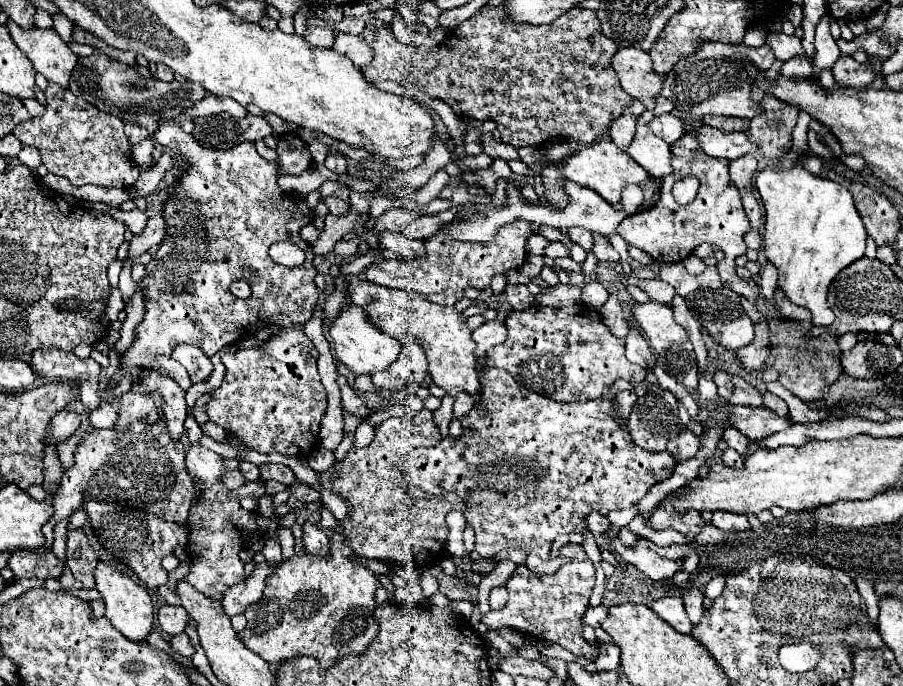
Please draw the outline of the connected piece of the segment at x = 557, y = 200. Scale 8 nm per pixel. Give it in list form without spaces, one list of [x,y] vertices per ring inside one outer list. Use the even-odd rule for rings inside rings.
[[[611,139],[595,141],[593,145],[583,147],[577,153],[573,153],[573,157],[569,157],[569,161],[565,161],[565,165],[547,165],[541,171],[541,181],[543,181],[543,187],[545,187],[545,199],[553,207],[567,205],[567,195],[565,195],[565,191],[561,191],[561,177],[567,177],[567,179],[571,179],[571,181],[575,181],[583,187],[595,189],[611,205],[621,201],[621,191],[627,185],[631,185],[631,183],[643,185],[643,183],[655,181],[649,173],[645,173],[645,169],[641,169],[641,165],[637,165],[637,161],[633,161],[625,151],[621,151]]]

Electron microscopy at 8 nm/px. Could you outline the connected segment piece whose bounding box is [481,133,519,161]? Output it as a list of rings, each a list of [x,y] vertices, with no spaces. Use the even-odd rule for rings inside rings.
[[[485,133],[483,139],[481,139],[481,143],[483,143],[483,153],[489,155],[491,159],[497,159],[497,157],[505,159],[505,161],[519,159],[519,153],[517,153],[517,149],[513,145],[507,145],[503,141],[491,139],[491,133]]]

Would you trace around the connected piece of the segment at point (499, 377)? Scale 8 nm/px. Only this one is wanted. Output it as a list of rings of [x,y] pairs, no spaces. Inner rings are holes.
[[[487,367],[479,375],[479,381],[481,381],[481,395],[477,397],[473,409],[459,419],[461,425],[463,425],[463,435],[461,437],[447,437],[439,445],[429,447],[429,449],[415,449],[411,455],[405,457],[405,461],[401,465],[401,471],[403,471],[405,479],[411,479],[411,483],[417,485],[423,491],[433,493],[433,495],[453,491],[465,501],[465,505],[469,505],[469,509],[465,511],[465,519],[475,529],[475,551],[481,557],[495,557],[503,549],[523,549],[526,554],[547,557],[555,537],[563,535],[563,533],[581,531],[583,529],[583,517],[587,517],[591,511],[599,511],[599,513],[607,515],[613,509],[627,509],[627,507],[635,505],[639,499],[643,499],[651,485],[655,485],[655,483],[659,483],[659,481],[673,475],[677,459],[669,451],[651,453],[651,451],[645,451],[639,445],[635,445],[633,439],[631,439],[629,429],[619,427],[615,423],[615,411],[611,409],[611,401],[607,401],[605,397],[595,399],[595,401],[587,401],[587,403],[557,403],[557,401],[553,401],[549,397],[537,395],[537,393],[525,389],[521,383],[515,381],[515,377],[511,373],[507,373],[505,369],[497,369],[497,367]]]

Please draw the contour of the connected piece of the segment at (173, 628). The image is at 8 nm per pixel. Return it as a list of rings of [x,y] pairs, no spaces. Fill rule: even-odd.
[[[163,605],[157,613],[157,621],[159,621],[159,627],[167,633],[167,635],[177,635],[177,633],[183,633],[187,623],[189,623],[189,617],[185,613],[183,607],[177,607],[177,605]]]

